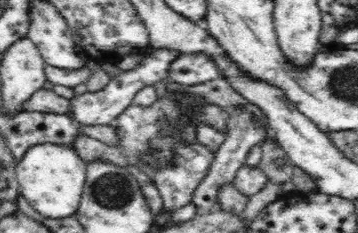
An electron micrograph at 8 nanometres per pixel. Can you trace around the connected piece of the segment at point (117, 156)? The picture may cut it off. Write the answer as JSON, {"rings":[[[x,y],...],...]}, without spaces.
{"rings":[[[79,134],[75,136],[71,146],[86,163],[97,162],[98,160],[99,162],[115,164],[115,166],[126,167],[129,165],[127,157],[117,145],[109,146],[87,135]]]}

